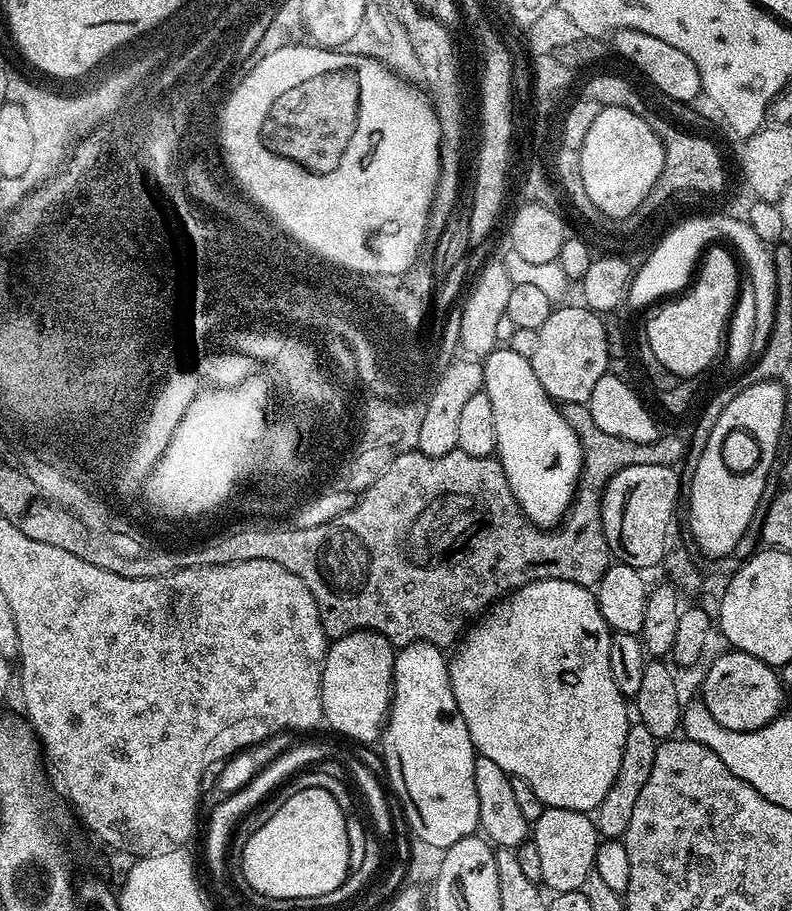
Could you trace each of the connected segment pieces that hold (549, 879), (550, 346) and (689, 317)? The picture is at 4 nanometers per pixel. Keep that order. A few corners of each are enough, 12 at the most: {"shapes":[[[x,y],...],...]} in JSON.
{"shapes":[[[545,807],[531,825],[542,884],[583,889],[595,869],[589,813]],[[553,307],[530,359],[546,394],[587,404],[609,371],[604,320]],[[709,247],[687,291],[648,320],[679,378],[721,351],[738,303],[737,257]]]}

